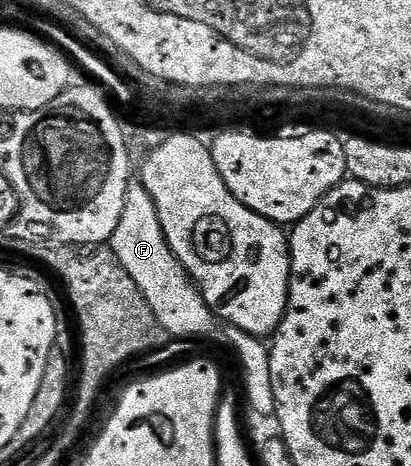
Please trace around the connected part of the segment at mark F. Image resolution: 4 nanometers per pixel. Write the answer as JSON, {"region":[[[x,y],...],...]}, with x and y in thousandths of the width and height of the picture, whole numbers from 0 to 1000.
{"region":[[[338,386],[314,393],[299,464],[290,464],[290,489],[280,489],[275,500],[270,534],[290,567],[309,575],[309,592],[338,609],[338,627],[348,627],[358,652],[367,652],[367,670],[377,670],[382,691],[404,719],[421,717],[411,721],[431,730],[479,730],[487,717],[516,712],[523,676],[416,541],[406,506],[397,506],[397,481],[387,481],[377,429],[367,429],[367,412],[358,412]]]}

